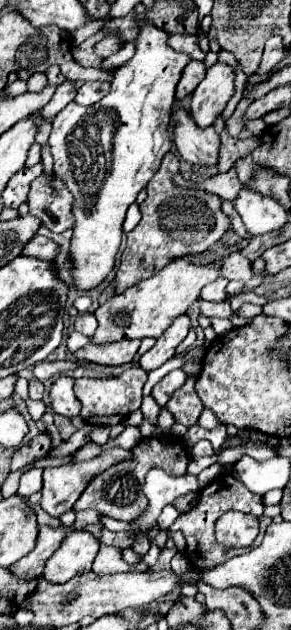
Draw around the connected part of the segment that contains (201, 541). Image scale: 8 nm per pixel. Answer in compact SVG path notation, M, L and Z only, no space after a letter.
M231 472L227 474L221 474L213 486L207 486L201 494L199 494L199 504L197 504L197 510L189 512L189 514L181 514L171 526L169 530L171 532L183 532L185 540L187 540L187 548L185 548L185 554L189 558L189 562L195 566L195 568L213 568L233 556L239 556L241 552L247 552L245 548L229 548L229 546L223 546L215 540L215 522L219 520L219 516L227 510L241 510L241 512L247 512L247 514L253 514L259 518L259 534L254 540L253 544L248 548L255 548L263 540L263 534L265 534L265 528L271 524L272 519L263 516L263 502L261 502L261 496L249 492Z

